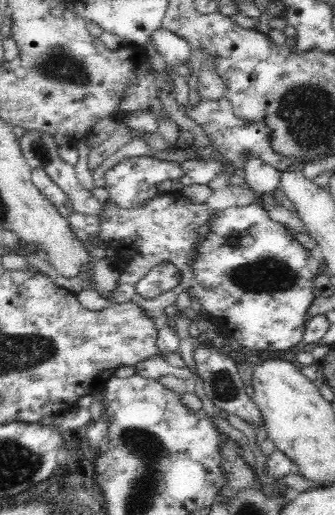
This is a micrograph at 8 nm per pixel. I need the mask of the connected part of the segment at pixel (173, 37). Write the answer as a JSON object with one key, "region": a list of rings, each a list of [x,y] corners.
{"region":[[[157,27],[150,36],[151,44],[161,54],[168,66],[189,66],[190,45],[185,38],[169,31],[165,27]]]}

